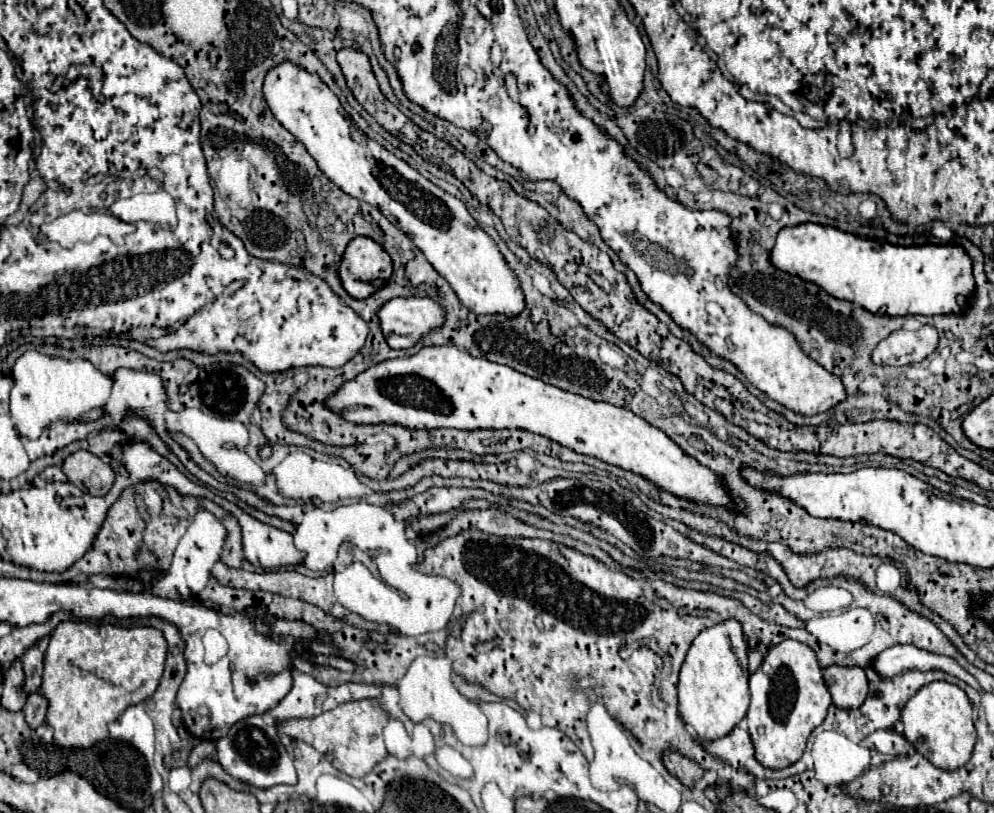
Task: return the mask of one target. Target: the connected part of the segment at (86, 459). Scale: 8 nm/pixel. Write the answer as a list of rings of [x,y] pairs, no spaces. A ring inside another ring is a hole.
[[[88,450],[70,454],[62,464],[62,472],[72,484],[94,496],[106,494],[114,482],[114,470]]]

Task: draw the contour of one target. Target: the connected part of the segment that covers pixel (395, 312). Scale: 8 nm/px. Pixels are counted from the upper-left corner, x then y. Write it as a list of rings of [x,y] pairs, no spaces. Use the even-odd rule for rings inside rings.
[[[392,298],[378,312],[382,332],[392,348],[412,348],[422,336],[446,322],[446,310],[434,298]]]

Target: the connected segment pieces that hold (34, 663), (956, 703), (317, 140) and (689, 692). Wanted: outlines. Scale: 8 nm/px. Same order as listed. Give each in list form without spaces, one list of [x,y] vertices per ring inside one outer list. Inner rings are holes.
[[[30,646],[22,654],[24,674],[26,674],[26,692],[36,692],[42,684],[42,672],[44,672],[44,652],[36,646]]]
[[[936,680],[922,686],[904,706],[902,710],[904,736],[916,746],[920,754],[924,754],[934,766],[956,770],[964,766],[974,750],[976,728],[972,720],[972,704],[962,688],[956,684]]]
[[[284,60],[268,70],[264,98],[276,120],[306,146],[320,170],[346,194],[376,206],[394,226],[408,234],[470,312],[514,318],[524,310],[526,300],[520,280],[496,242],[470,216],[464,202],[426,180],[408,162],[360,132],[346,116],[338,96],[318,74]]]
[[[730,618],[728,622],[714,624],[712,628],[702,630],[694,640],[692,646],[682,662],[680,668],[680,682],[678,682],[678,708],[680,716],[686,724],[692,726],[696,732],[698,742],[708,742],[726,736],[746,714],[750,704],[750,690],[748,690],[748,644],[744,642],[744,632],[740,622]]]

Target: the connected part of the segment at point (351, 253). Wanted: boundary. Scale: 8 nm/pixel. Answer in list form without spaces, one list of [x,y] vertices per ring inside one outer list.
[[[356,236],[342,258],[340,278],[352,298],[368,298],[392,276],[390,254],[372,238]]]

